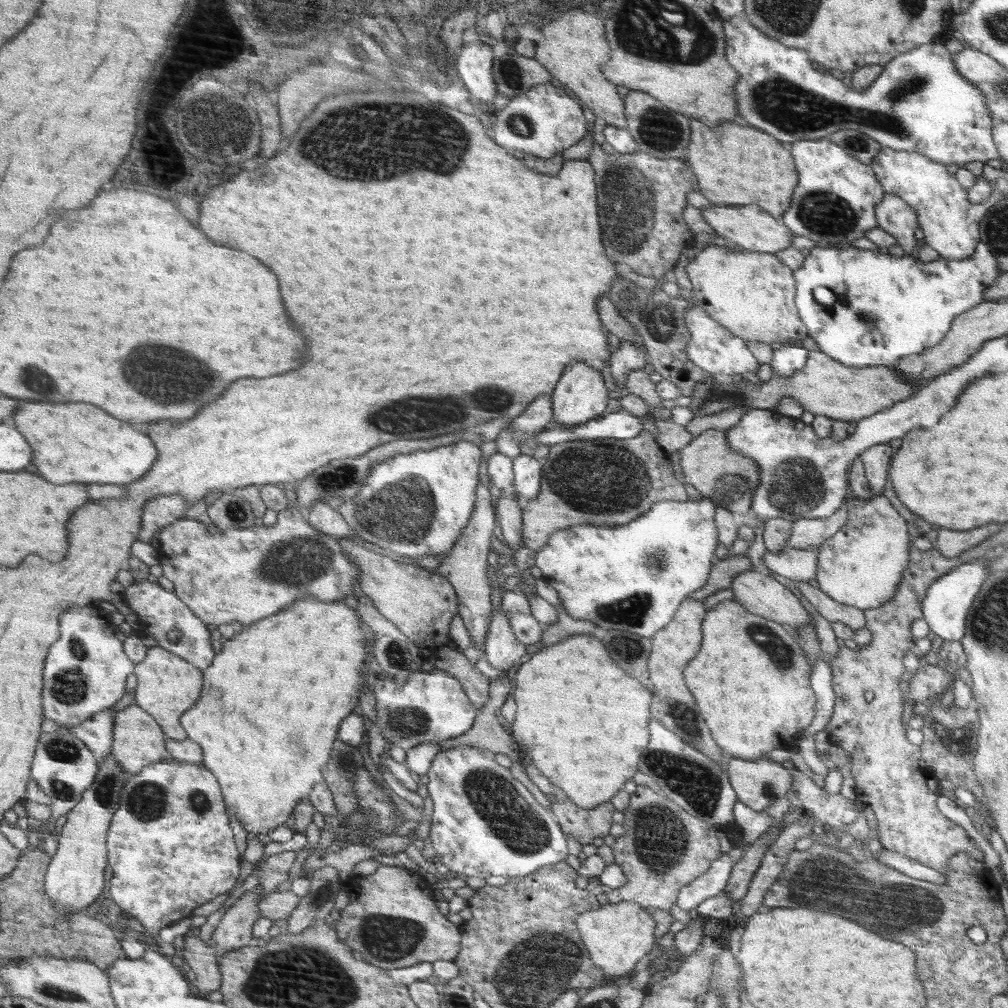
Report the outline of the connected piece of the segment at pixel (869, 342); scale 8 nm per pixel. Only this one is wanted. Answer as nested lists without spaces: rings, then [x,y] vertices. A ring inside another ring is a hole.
[[[978,242],[974,254],[966,260],[948,260],[940,257],[934,262],[922,262],[915,256],[895,257],[880,253],[878,250],[866,250],[856,247],[820,247],[817,246],[806,256],[802,266],[795,270],[796,294],[800,318],[803,319],[808,336],[813,338],[819,350],[838,362],[851,367],[870,367],[876,365],[894,366],[900,358],[910,354],[920,354],[940,344],[950,332],[952,321],[960,314],[972,309],[984,301],[984,292],[988,286],[1000,277],[998,262],[990,254],[986,244]],[[814,288],[830,288],[837,296],[836,303],[827,307],[818,303],[814,297]]]

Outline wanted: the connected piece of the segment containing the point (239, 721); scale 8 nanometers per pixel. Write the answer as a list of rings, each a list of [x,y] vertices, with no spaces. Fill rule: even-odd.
[[[302,598],[292,602],[292,606],[280,610],[280,613],[272,614],[272,617],[264,618],[256,621],[251,625],[244,627],[240,636],[236,635],[229,639],[224,645],[224,652],[220,652],[216,656],[216,666],[214,663],[211,668],[205,671],[205,688],[203,690],[202,700],[196,704],[194,710],[189,710],[182,717],[184,728],[188,731],[189,738],[196,740],[198,744],[202,744],[206,758],[204,764],[220,778],[220,784],[224,786],[223,792],[227,799],[229,812],[236,816],[236,820],[242,824],[246,832],[250,832],[249,836],[257,838],[260,834],[268,834],[279,826],[282,826],[288,820],[288,814],[292,814],[292,810],[299,802],[308,796],[308,793],[314,790],[319,782],[323,781],[322,774],[314,774],[316,766],[320,768],[322,764],[328,762],[330,758],[330,748],[336,740],[340,723],[346,716],[356,708],[358,702],[358,694],[362,694],[360,687],[360,666],[362,666],[362,634],[360,630],[360,618],[358,612],[354,609],[350,610],[348,605],[343,602],[322,602],[314,598]],[[302,760],[310,760],[312,764],[302,766]]]

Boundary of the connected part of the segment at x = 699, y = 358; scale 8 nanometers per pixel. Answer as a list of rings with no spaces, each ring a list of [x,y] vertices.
[[[694,302],[694,306],[690,306],[688,312],[684,312],[684,321],[690,333],[686,355],[695,365],[712,374],[716,372],[729,375],[740,374],[740,376],[746,376],[746,372],[757,374],[761,362],[752,354],[747,341],[738,338],[727,327],[716,322],[702,306]]]

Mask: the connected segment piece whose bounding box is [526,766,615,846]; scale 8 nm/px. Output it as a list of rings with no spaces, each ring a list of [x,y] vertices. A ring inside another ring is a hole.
[[[534,766],[526,768],[528,778],[548,796],[550,811],[556,815],[556,820],[565,835],[574,835],[580,839],[582,846],[592,843],[594,838],[604,838],[612,826],[612,814],[615,806],[610,801],[593,809],[576,806],[558,786],[554,786],[546,776],[542,776]]]

